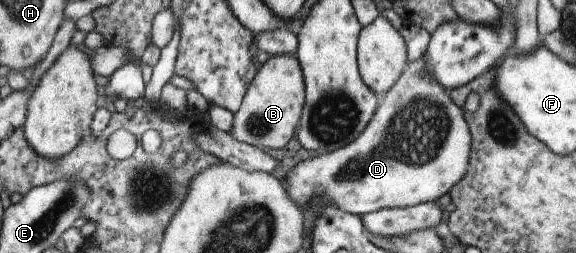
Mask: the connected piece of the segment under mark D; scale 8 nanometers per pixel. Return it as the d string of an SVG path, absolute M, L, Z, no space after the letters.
M423 55L418 56L415 60L408 61L408 64L404 66L395 84L391 86L385 95L380 97L373 116L371 116L367 126L359 133L359 136L355 137L355 140L334 151L313 154L311 157L297 163L297 166L292 166L286 172L284 182L281 180L287 198L290 199L292 203L295 203L296 206L301 206L301 208L307 208L313 200L319 200L319 202L323 202L325 205L332 205L343 212L361 217L367 213L378 211L379 209L405 208L421 203L436 202L442 194L448 193L454 184L464 175L470 151L470 134L466 120L462 115L463 110L451 100L449 92L446 88L443 88L442 84L432 79L427 73L423 73L425 68L426 64L424 63Z

